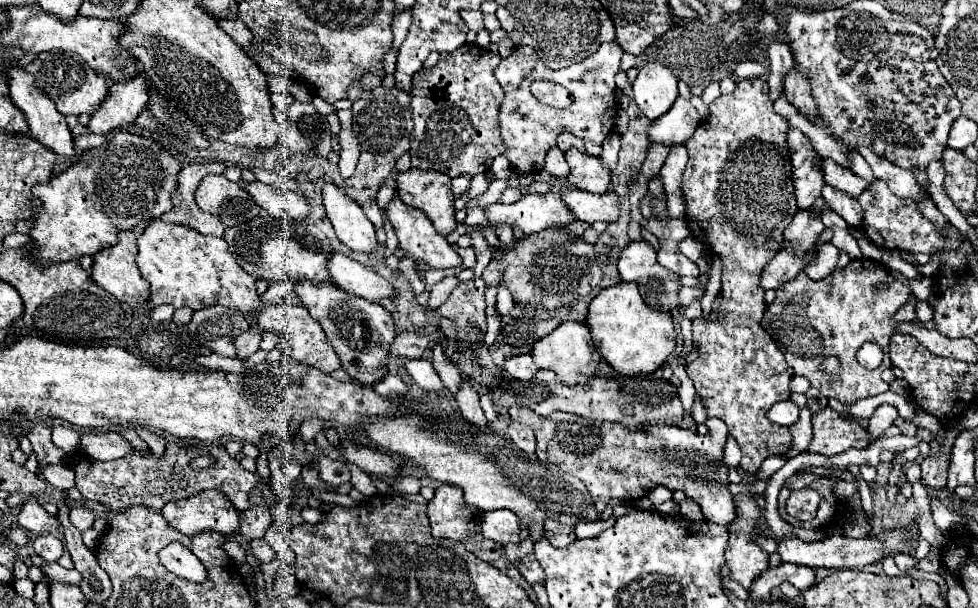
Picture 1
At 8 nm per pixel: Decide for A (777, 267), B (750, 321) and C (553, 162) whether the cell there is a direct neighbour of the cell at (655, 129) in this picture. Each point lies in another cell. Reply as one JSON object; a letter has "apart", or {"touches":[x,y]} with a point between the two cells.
{"A":"apart","B":{"touches":[692,134]},"C":"apart"}

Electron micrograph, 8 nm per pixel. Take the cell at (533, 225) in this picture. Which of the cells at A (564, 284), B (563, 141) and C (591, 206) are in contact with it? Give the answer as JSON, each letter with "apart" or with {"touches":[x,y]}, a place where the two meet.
{"A":{"touches":[553,227]},"B":"apart","C":{"touches":[568,206]}}

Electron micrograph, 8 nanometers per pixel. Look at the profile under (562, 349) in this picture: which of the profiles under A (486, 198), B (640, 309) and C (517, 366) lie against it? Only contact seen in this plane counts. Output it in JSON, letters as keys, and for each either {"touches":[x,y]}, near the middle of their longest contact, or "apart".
{"A":"apart","B":{"touches":[592,340]},"C":{"touches":[533,361]}}

